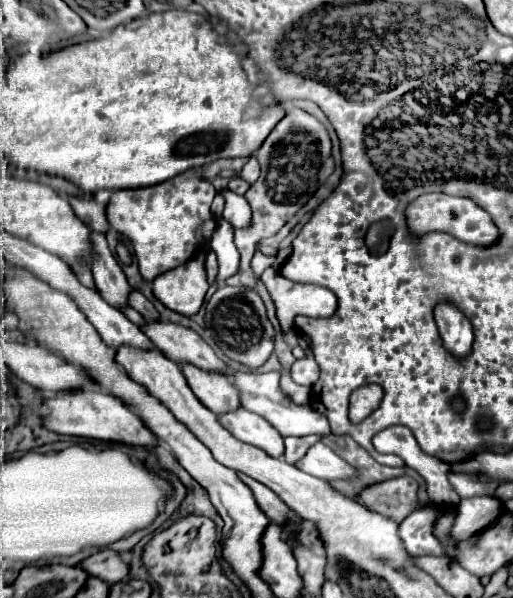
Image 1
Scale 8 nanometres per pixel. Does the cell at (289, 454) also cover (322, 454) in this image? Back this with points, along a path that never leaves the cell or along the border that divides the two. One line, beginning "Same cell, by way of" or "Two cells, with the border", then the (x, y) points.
Two cells, with the border (295, 465), (298, 462), (298, 459), (301, 459), (306, 454), (306, 451), (308, 451), (308, 449), (312, 445), (314, 445), (314, 443), (324, 440)

